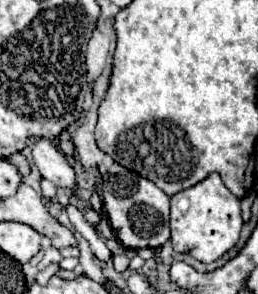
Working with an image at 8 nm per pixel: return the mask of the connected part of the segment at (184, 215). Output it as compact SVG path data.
M212 172L202 182L180 190L172 196L172 212L170 212L170 230L172 230L172 246L176 252L190 254L200 262L214 262L226 250L230 250L238 238L242 228L240 200L222 184L220 176Z

